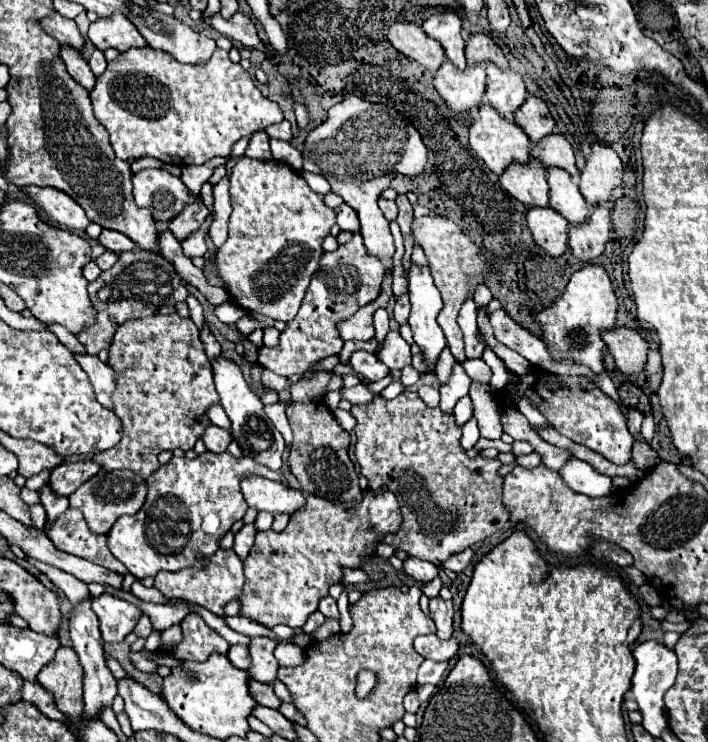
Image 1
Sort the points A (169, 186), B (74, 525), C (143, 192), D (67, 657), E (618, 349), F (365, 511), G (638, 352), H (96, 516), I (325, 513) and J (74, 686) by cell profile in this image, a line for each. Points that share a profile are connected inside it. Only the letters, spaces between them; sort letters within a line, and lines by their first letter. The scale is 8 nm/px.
A C
B
D J
E G
F I
H

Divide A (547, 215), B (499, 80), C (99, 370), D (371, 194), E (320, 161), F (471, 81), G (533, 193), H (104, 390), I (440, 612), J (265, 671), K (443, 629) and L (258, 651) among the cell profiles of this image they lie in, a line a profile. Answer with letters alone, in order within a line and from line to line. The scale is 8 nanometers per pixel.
A
B
C H
D E
F
G
I K
J L

